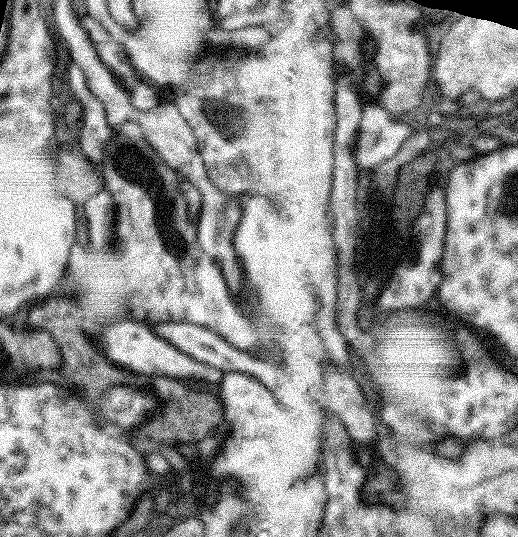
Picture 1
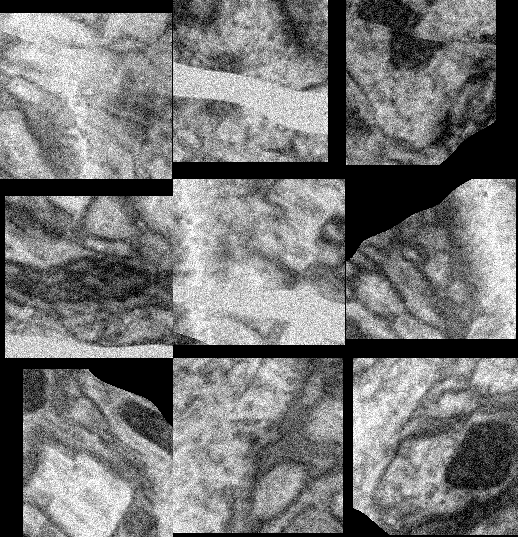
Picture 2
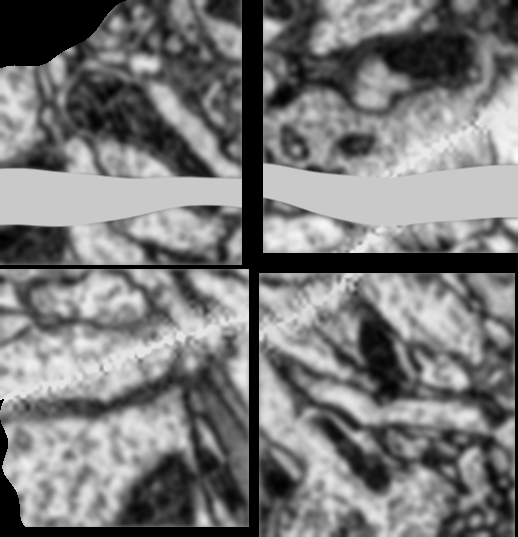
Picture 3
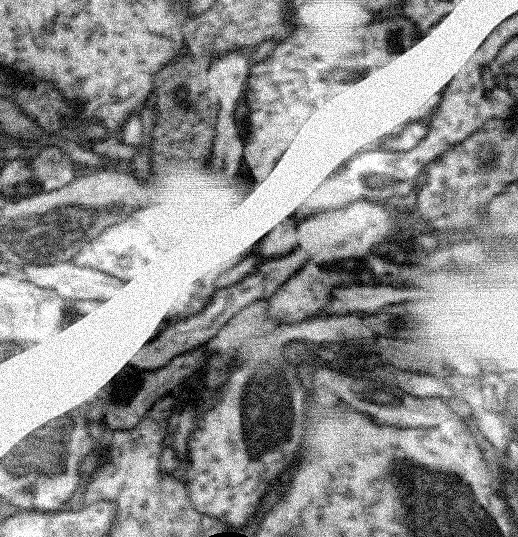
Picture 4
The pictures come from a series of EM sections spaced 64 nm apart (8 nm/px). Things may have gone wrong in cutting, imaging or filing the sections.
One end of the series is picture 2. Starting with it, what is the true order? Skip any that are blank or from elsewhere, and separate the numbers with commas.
2, 1, 4, 3

